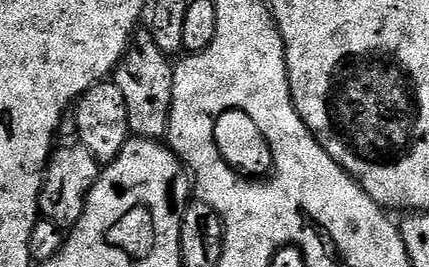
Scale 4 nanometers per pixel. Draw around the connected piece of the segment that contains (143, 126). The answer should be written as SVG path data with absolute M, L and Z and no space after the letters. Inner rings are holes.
M141 27L134 32L129 49L115 70L115 80L123 99L127 99L129 131L135 137L161 139L169 131L169 112L173 98L173 70L170 58L155 43L148 28Z

